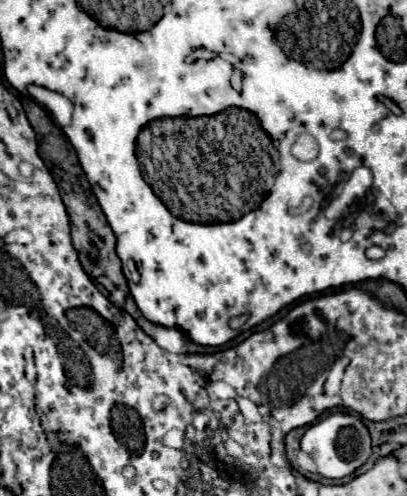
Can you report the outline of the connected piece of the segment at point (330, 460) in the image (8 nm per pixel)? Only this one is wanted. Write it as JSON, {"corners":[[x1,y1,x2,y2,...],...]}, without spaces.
{"corners":[[335,412,319,422,315,422,301,438,301,450,307,452,315,466,317,472,325,478,345,478,353,474,359,466,367,462,371,456,371,438,365,428,365,424,357,416,349,416,345,412]]}

